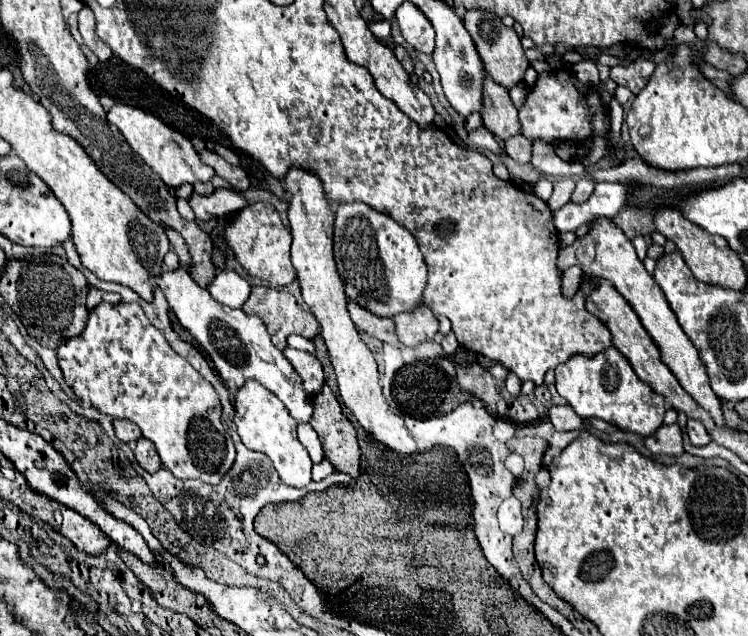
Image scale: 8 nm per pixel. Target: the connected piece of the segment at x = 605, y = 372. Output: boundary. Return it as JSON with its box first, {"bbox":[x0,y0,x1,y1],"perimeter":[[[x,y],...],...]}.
{"bbox":[556,348,666,436],"perimeter":[[[606,348],[594,358],[572,356],[564,364],[556,368],[556,390],[580,418],[602,418],[618,426],[620,430],[628,430],[640,436],[654,434],[662,422],[666,412],[666,402],[658,392],[650,388],[650,384],[642,382],[628,360],[616,350]]]}

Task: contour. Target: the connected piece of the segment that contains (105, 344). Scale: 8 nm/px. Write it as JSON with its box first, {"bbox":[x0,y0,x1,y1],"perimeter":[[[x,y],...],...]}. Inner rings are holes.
{"bbox":[58,302,236,486],"perimeter":[[[100,302],[100,304],[94,308],[94,312],[90,312],[90,320],[88,320],[88,324],[86,324],[86,330],[84,330],[80,336],[76,336],[76,338],[70,338],[70,340],[66,340],[66,342],[60,342],[60,346],[58,346],[58,362],[60,362],[60,368],[62,368],[62,372],[64,372],[66,382],[72,386],[74,394],[76,394],[84,404],[90,404],[90,406],[98,408],[100,412],[112,414],[112,416],[116,416],[116,418],[126,418],[126,420],[132,420],[134,424],[138,424],[140,430],[142,430],[142,434],[144,434],[144,438],[150,440],[150,442],[154,442],[154,446],[156,446],[156,450],[158,450],[158,454],[160,454],[162,466],[168,468],[176,478],[180,478],[180,480],[196,478],[196,480],[202,480],[202,482],[206,482],[206,484],[216,486],[216,484],[222,480],[222,476],[232,468],[234,458],[236,458],[236,450],[234,450],[234,444],[232,444],[230,434],[226,432],[226,428],[224,428],[222,422],[220,422],[220,412],[222,412],[222,410],[220,410],[220,398],[218,398],[218,394],[214,392],[214,388],[212,388],[210,382],[206,382],[182,356],[178,356],[178,354],[168,346],[166,338],[162,336],[160,330],[156,330],[156,328],[150,324],[150,320],[148,320],[146,314],[142,312],[140,304],[136,304],[136,302],[132,302],[132,304],[108,304],[108,302],[104,304],[104,302]]]}

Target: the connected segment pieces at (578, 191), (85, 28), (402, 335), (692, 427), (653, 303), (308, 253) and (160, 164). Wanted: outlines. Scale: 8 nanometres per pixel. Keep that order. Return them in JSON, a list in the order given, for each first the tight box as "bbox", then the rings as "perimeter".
[{"bbox":[572,184,594,204],"perimeter":[[[576,184],[576,188],[574,188],[574,194],[572,194],[572,202],[574,204],[582,204],[582,202],[586,202],[588,198],[590,198],[590,194],[592,194],[592,188],[594,188],[594,184]]]},{"bbox":[78,6,112,62],"perimeter":[[[84,6],[78,14],[78,30],[82,34],[84,44],[98,56],[100,62],[106,62],[112,56],[112,50],[96,34],[96,20],[94,20],[94,14],[88,6]]]},{"bbox":[392,306,438,348],"perimeter":[[[418,306],[410,314],[398,314],[392,320],[396,324],[396,336],[402,346],[414,348],[422,342],[432,340],[438,332],[438,320],[426,306]]]},{"bbox":[688,420,712,446],"perimeter":[[[688,420],[688,436],[694,446],[706,446],[712,440],[710,434],[706,432],[706,428],[702,426],[702,422],[698,422],[698,420]]]},{"bbox":[558,218,724,426],"perimeter":[[[598,218],[596,222],[592,222],[592,230],[584,238],[578,238],[572,246],[566,246],[564,252],[558,254],[558,270],[564,272],[570,266],[580,266],[586,274],[600,276],[614,284],[614,288],[628,300],[632,310],[638,314],[642,326],[646,328],[646,332],[660,350],[660,360],[666,366],[670,366],[670,372],[678,378],[680,386],[714,418],[718,426],[724,426],[720,400],[718,396],[714,396],[710,388],[706,366],[702,364],[698,350],[694,348],[690,338],[682,332],[674,312],[670,310],[666,298],[662,296],[662,290],[658,288],[654,278],[646,272],[644,264],[636,256],[632,242],[622,234],[622,230],[616,228],[616,224],[612,224],[608,218]]]},{"bbox":[284,168,418,458],"perimeter":[[[292,168],[284,178],[284,190],[292,194],[290,198],[290,232],[292,232],[292,250],[290,258],[298,274],[298,282],[302,288],[302,298],[308,304],[310,312],[320,324],[320,334],[326,342],[336,380],[340,398],[346,404],[346,408],[354,414],[354,418],[360,422],[360,426],[382,446],[396,452],[400,458],[412,456],[418,452],[416,442],[408,434],[404,420],[396,416],[388,402],[382,396],[382,386],[378,380],[376,360],[368,346],[360,340],[360,334],[356,332],[354,322],[350,320],[348,306],[346,306],[346,294],[344,284],[338,276],[334,254],[332,254],[332,228],[334,228],[334,214],[330,210],[330,204],[324,198],[324,190],[320,184],[320,178],[304,172],[300,168]]]},{"bbox":[108,104,214,188],"perimeter":[[[114,104],[108,110],[108,122],[118,126],[118,130],[124,134],[124,138],[128,140],[130,148],[142,156],[142,160],[160,174],[160,178],[172,186],[172,188],[180,188],[182,184],[190,182],[208,182],[214,176],[214,170],[210,166],[204,166],[198,158],[198,152],[192,148],[192,142],[180,134],[178,130],[172,130],[170,126],[166,126],[164,122],[160,122],[156,116],[128,106],[128,104]]]}]

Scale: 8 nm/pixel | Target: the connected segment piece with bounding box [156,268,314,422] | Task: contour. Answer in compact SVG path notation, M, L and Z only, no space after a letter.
M178 268L174 272L172 270L162 272L156 278L156 282L162 288L170 308L178 316L180 324L208 352L218 376L224 380L228 390L234 392L242 388L246 380L256 380L284 402L284 406L290 410L290 416L296 422L308 422L312 418L314 408L312 402L308 400L310 394L304 390L302 378L298 376L294 366L286 360L286 356L272 344L270 334L258 316L250 316L250 314L246 316L240 308L228 308L216 302L208 290L200 288L192 280L186 268Z

